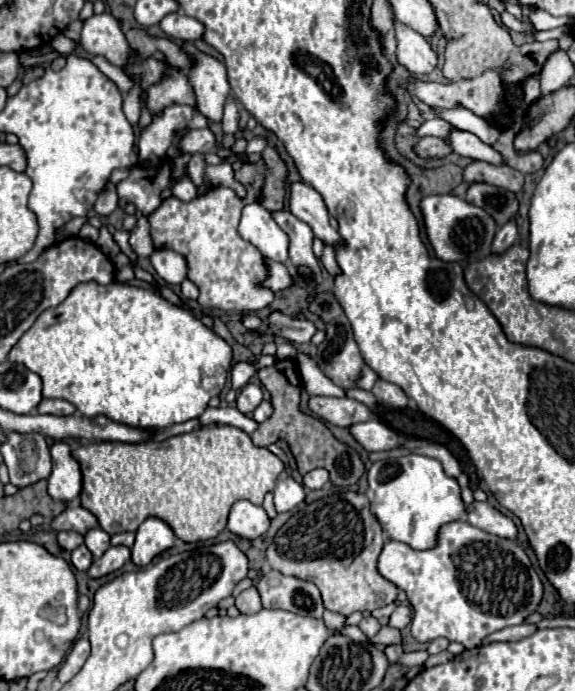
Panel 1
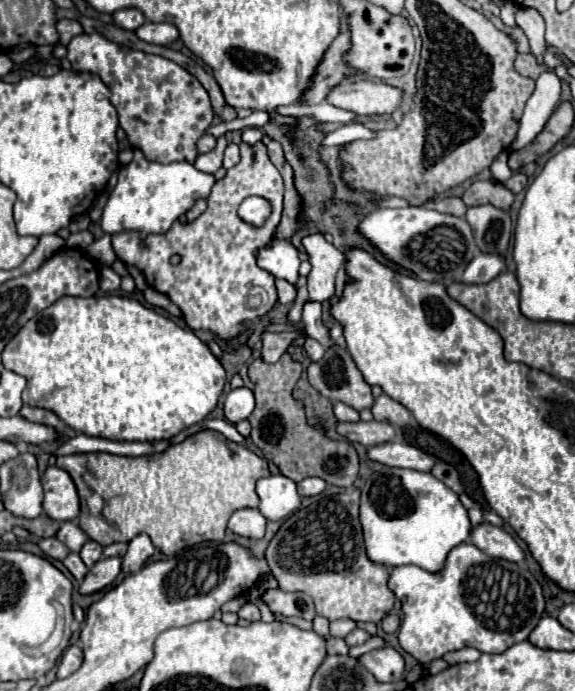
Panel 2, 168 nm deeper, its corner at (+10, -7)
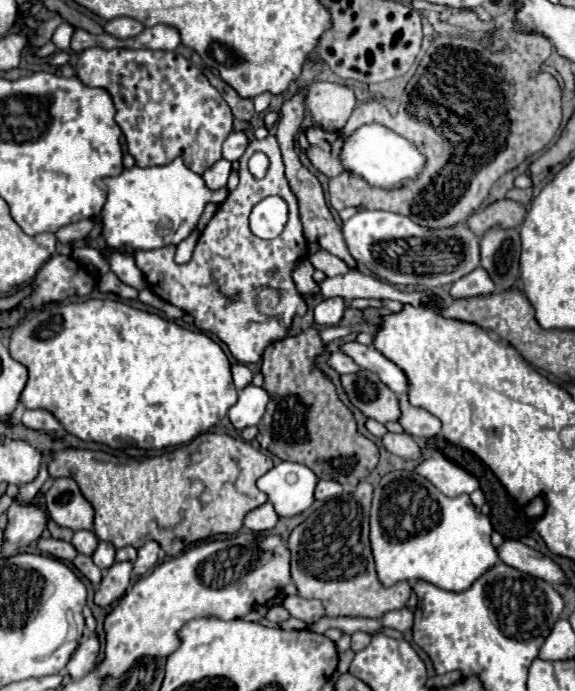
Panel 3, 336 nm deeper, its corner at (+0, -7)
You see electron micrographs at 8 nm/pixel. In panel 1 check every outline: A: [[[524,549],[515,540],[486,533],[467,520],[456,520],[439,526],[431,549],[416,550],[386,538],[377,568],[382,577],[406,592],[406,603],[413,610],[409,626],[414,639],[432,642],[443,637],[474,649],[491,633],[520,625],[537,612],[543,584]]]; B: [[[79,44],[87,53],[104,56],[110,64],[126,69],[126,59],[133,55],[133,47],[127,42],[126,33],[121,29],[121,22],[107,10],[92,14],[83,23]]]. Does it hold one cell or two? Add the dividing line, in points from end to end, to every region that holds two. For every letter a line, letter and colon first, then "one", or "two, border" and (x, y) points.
A: one
B: one

